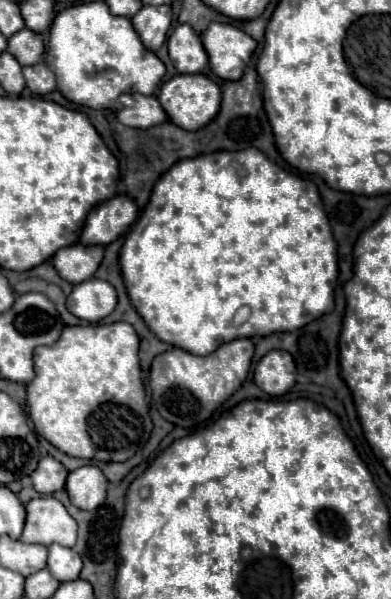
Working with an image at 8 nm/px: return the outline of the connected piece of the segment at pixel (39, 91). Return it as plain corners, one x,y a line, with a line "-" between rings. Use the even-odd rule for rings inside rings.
44,63
24,67
24,79
26,79
26,87
34,95
46,95
56,89
56,77

